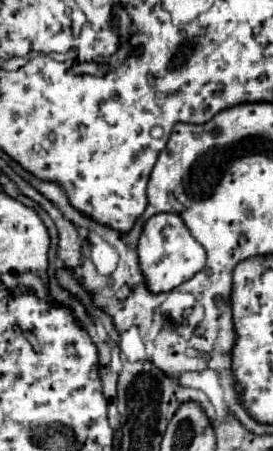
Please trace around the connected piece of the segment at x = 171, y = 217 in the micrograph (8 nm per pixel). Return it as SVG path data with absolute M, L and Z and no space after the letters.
M158 213L150 217L148 223L144 225L138 243L138 263L140 263L140 271L144 271L146 287L158 295L176 289L178 285L192 279L198 271L202 271L206 267L206 251L190 235L178 213Z

